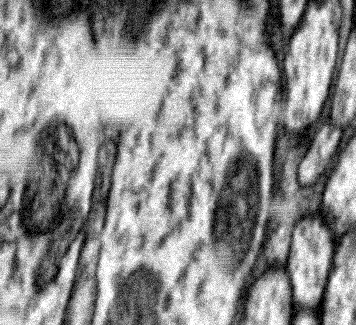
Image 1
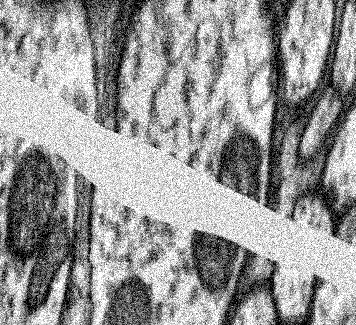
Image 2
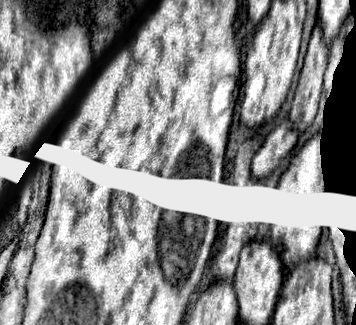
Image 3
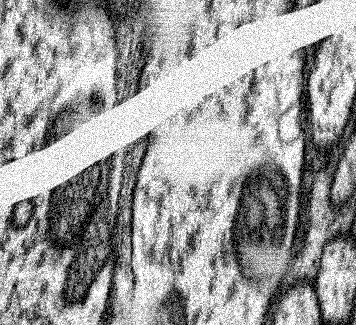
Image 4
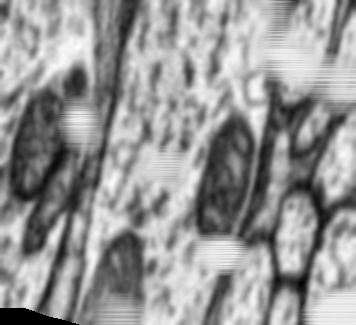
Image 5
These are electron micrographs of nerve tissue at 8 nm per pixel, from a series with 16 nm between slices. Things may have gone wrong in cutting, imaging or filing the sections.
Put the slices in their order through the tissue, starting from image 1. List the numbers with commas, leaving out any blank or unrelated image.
1, 3, 2, 4, 5

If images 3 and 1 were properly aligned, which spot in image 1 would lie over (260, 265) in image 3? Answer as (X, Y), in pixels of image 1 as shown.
(311, 239)

